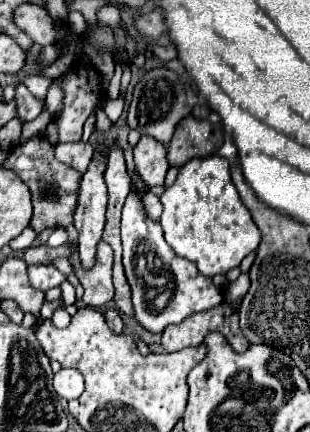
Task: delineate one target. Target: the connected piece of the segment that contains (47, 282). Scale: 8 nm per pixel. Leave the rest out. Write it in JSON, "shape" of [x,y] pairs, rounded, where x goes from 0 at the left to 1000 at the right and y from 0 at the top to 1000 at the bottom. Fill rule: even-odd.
{"shape":[[[106,611],[90,616],[90,632],[97,632],[97,657],[123,671],[155,671],[155,667],[194,662],[213,648],[213,639],[181,616]]]}

